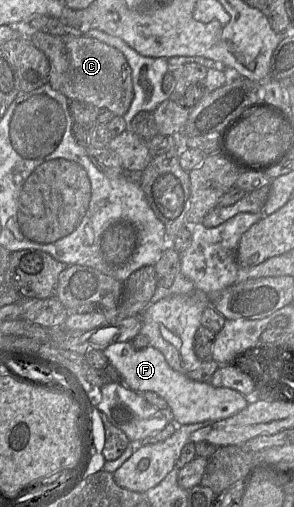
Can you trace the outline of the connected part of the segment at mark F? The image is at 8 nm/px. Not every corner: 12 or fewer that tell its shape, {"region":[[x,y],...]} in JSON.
{"region":[[151,345],[103,352],[121,381],[162,397],[177,424],[219,421],[248,405],[193,381]]}

